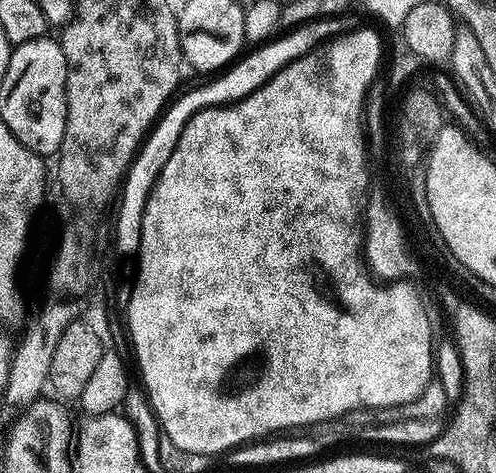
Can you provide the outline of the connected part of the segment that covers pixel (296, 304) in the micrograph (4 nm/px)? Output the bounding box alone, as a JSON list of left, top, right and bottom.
[124,27,436,455]

